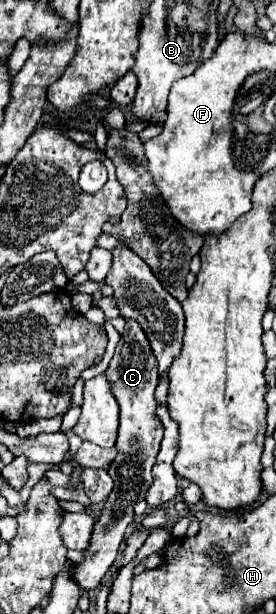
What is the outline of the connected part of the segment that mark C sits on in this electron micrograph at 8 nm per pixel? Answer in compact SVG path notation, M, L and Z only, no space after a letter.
M136 320L126 322L126 330L122 338L124 338L122 352L114 354L106 372L112 394L116 396L116 402L120 406L120 428L118 428L118 440L116 440L118 454L108 468L108 474L114 480L114 490L104 502L102 514L94 524L92 540L88 548L84 550L86 556L80 562L70 564L76 584L88 592L96 590L102 584L106 572L116 560L118 546L124 540L128 526L132 524L134 506L146 498L146 490L152 484L152 466L156 462L160 440L162 440L162 422L156 416L156 398L154 398L154 390L158 386L156 358L152 354L152 348L148 344L144 330L140 328Z

